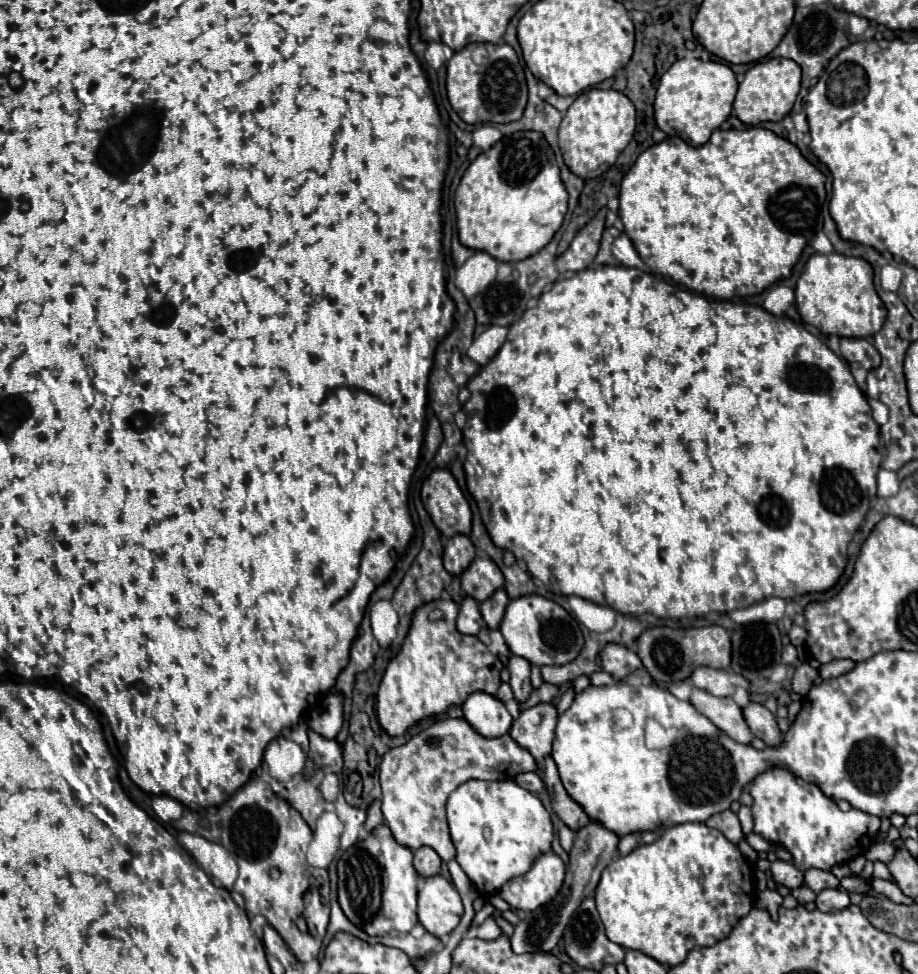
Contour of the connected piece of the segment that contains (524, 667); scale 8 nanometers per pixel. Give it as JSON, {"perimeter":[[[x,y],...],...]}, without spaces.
{"perimeter":[[[512,655],[508,661],[508,671],[510,671],[510,685],[514,691],[514,697],[522,703],[526,701],[528,693],[532,691],[530,685],[530,663],[524,657]]]}

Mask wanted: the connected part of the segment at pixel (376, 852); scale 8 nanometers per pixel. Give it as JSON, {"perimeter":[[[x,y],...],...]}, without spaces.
{"perimeter":[[[388,825],[374,827],[368,837],[344,851],[344,855],[338,859],[338,901],[344,911],[344,915],[364,929],[368,935],[386,935],[392,929],[408,933],[416,923],[416,885],[418,885],[418,873],[412,865],[412,851],[404,845],[400,845]]]}

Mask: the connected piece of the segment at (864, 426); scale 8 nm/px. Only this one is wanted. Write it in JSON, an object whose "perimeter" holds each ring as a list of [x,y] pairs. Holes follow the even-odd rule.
{"perimeter":[[[600,265],[596,269],[582,269],[578,273],[566,275],[564,279],[558,279],[552,285],[552,289],[548,291],[548,295],[542,293],[538,297],[536,305],[526,309],[526,313],[522,315],[520,321],[512,323],[504,345],[470,379],[468,391],[470,391],[470,399],[464,403],[466,425],[462,429],[464,443],[466,443],[466,449],[468,449],[466,461],[464,461],[466,485],[468,485],[468,491],[472,493],[472,497],[478,503],[484,527],[486,527],[490,539],[494,541],[494,545],[498,545],[498,547],[502,547],[506,551],[512,551],[514,557],[524,561],[528,571],[536,579],[540,579],[546,587],[550,587],[554,593],[578,595],[578,597],[588,599],[588,601],[608,605],[614,611],[624,613],[624,615],[646,615],[646,613],[650,613],[654,617],[670,617],[670,619],[704,617],[704,615],[708,615],[712,611],[730,613],[730,611],[740,609],[740,607],[750,607],[752,603],[764,601],[768,597],[792,599],[792,597],[798,597],[798,595],[804,595],[804,593],[826,591],[844,573],[846,559],[848,559],[846,557],[846,547],[852,541],[858,525],[866,517],[872,501],[876,499],[876,473],[878,473],[878,469],[882,465],[882,453],[884,453],[884,447],[878,447],[878,451],[876,451],[876,443],[880,445],[880,441],[882,441],[880,427],[872,419],[872,407],[870,407],[868,399],[864,397],[864,393],[860,393],[860,387],[858,387],[858,383],[854,381],[854,377],[850,373],[850,367],[830,347],[826,347],[818,337],[814,337],[802,325],[794,323],[788,317],[772,315],[772,313],[764,311],[762,307],[748,305],[748,303],[714,301],[714,299],[708,299],[704,295],[680,289],[680,287],[668,283],[666,279],[658,279],[656,275],[644,273],[640,269],[630,269],[630,267],[622,267],[622,265]],[[864,415],[868,415],[868,419],[872,419],[872,423],[864,423]]]}

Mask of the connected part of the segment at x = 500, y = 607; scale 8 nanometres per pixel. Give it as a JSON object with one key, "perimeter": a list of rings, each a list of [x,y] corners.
{"perimeter":[[[504,589],[500,591],[494,591],[492,597],[488,597],[484,603],[480,603],[480,613],[486,621],[486,625],[490,629],[498,629],[500,627],[500,621],[504,617],[504,611],[506,611],[506,605],[508,605],[508,595]]]}

